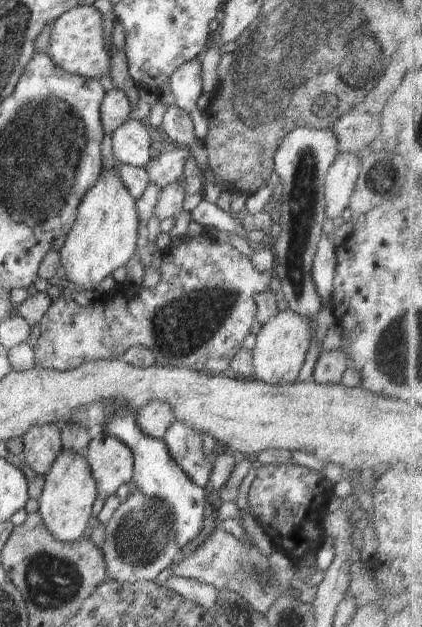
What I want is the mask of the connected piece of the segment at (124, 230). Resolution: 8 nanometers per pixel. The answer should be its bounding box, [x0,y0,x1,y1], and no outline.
[59,169,138,293]

